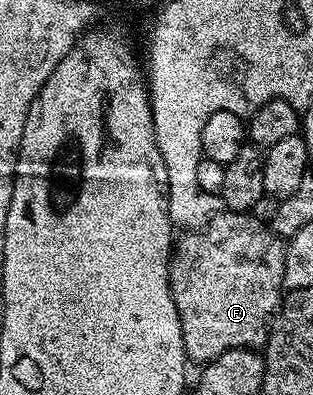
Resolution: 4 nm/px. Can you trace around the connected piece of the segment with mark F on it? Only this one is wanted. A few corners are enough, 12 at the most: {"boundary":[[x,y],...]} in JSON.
{"boundary":[[218,213],[174,242],[185,351],[266,346],[284,300],[284,238]]}

